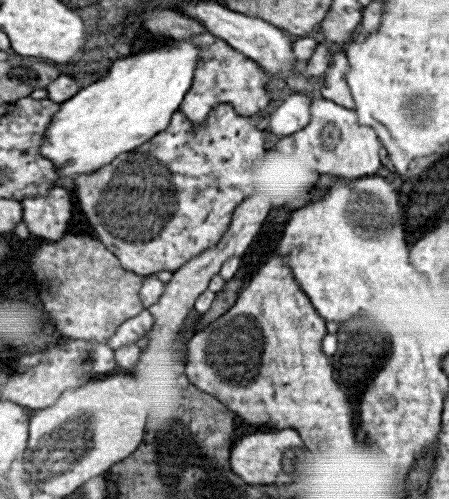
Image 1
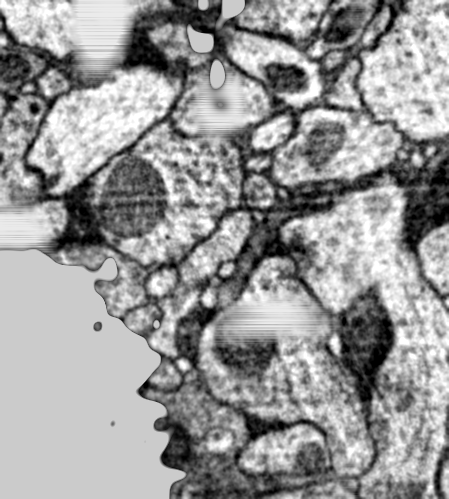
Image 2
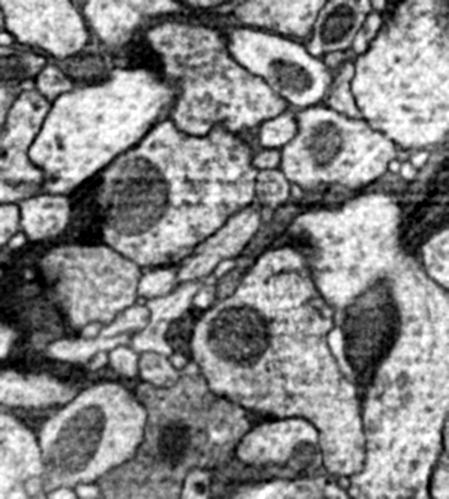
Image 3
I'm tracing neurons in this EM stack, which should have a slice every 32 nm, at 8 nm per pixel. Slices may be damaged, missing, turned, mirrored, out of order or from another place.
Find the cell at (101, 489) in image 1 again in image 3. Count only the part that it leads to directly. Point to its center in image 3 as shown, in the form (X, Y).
(87, 492)

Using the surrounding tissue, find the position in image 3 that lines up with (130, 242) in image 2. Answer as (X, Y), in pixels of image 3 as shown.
(128, 242)

